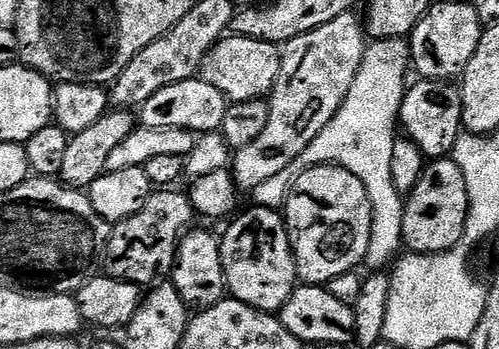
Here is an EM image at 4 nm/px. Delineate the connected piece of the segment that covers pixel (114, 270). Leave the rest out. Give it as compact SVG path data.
M174 187L155 188L148 203L144 203L144 207L136 211L136 215L128 215L128 219L117 222L111 228L104 254L105 276L139 287L150 287L173 274L178 242L196 221L189 196L185 192L177 193L178 191Z

